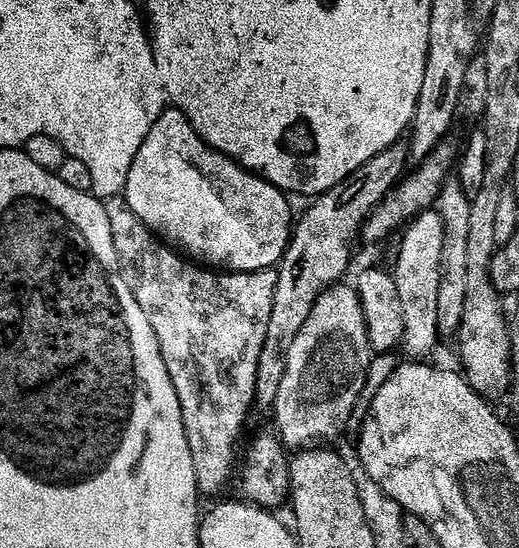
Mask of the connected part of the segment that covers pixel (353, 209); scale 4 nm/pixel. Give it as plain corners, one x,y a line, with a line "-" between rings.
402,142
384,150
341,186
317,197
303,216
301,213
292,232
290,247
277,269
276,302
272,306
272,322
268,322
268,338
260,354
256,374
254,402
259,409
273,409
276,394
280,394
280,382
284,382
284,370
288,366
286,355
288,350
292,350
292,342
296,342
296,334
304,330
304,322
308,322
308,314
312,314
318,299
335,284
343,283
345,276
342,275
350,268
350,251
354,243
359,243
362,225
398,187
407,171
406,150
407,145

